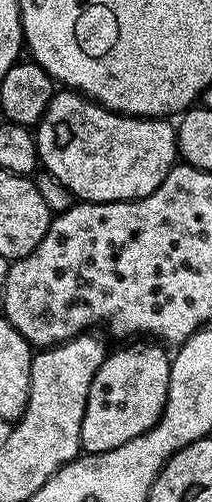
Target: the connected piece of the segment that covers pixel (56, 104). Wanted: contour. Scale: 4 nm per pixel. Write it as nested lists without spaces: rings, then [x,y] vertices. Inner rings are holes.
[[[72,89],[54,90],[43,117],[35,125],[35,138],[40,166],[67,185],[74,200],[87,203],[126,203],[128,199],[147,197],[159,189],[163,177],[167,177],[179,159],[177,133],[168,118],[142,119],[136,115],[120,115]]]

